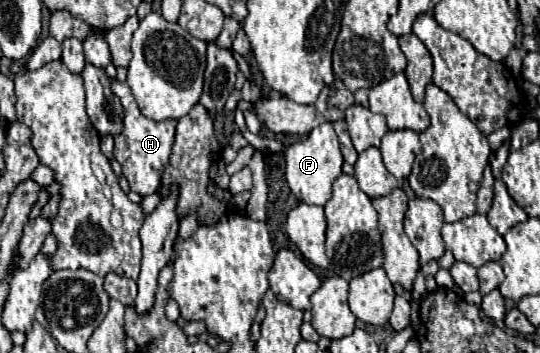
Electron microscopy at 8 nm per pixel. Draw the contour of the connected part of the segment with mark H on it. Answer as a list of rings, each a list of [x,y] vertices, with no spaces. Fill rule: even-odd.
[[[111,79],[111,91],[121,99],[121,105],[125,109],[125,117],[123,117],[123,131],[115,137],[117,145],[113,151],[113,157],[121,163],[123,167],[123,175],[129,181],[131,191],[139,193],[139,195],[151,195],[159,189],[161,185],[161,177],[163,171],[171,159],[171,149],[173,149],[173,141],[175,141],[175,127],[177,121],[169,119],[169,121],[151,121],[145,115],[141,115],[135,97],[131,95],[131,89],[127,83],[121,83],[117,79]]]

